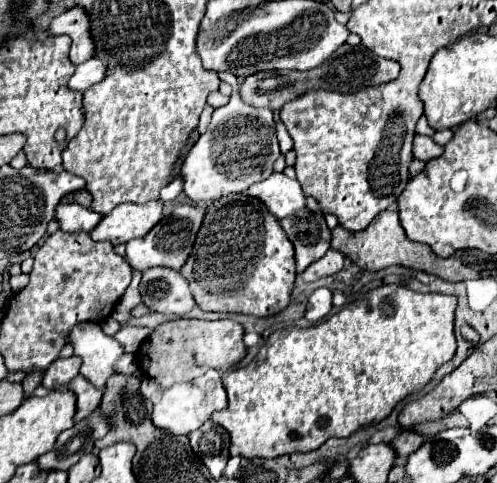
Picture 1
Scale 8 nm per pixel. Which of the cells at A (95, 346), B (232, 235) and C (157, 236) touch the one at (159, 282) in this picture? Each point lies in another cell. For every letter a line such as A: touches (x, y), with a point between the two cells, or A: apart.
A: apart
B: touches (188, 286)
C: touches (161, 266)

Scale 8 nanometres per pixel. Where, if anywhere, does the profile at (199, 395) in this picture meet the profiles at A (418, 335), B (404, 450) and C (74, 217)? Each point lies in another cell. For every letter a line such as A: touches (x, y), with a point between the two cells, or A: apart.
A: touches (226, 396)
B: apart
C: apart

